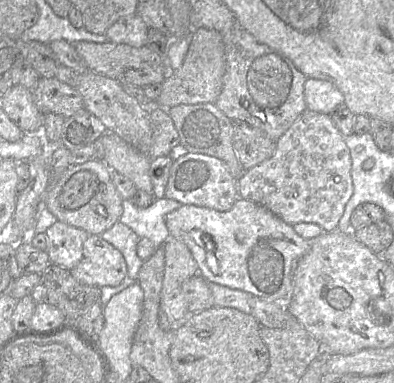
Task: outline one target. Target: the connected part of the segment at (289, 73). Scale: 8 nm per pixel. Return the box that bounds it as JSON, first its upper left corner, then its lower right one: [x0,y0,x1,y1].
[215,25,353,232]

